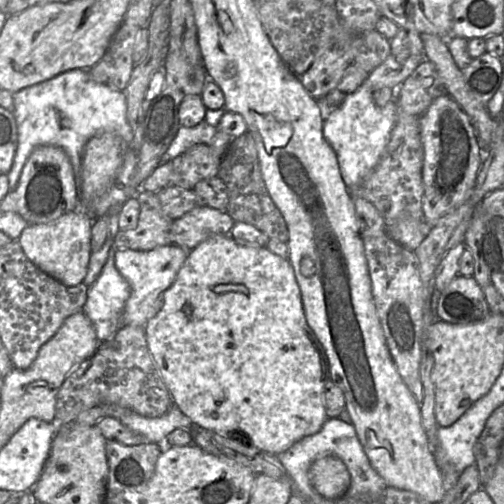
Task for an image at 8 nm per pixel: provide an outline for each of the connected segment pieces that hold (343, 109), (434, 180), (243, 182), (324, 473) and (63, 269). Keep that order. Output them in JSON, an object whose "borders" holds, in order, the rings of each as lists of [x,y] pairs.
{"borders":[[[[366,79],[354,92],[349,94],[324,121],[324,138],[335,151],[340,173],[348,190],[359,187],[377,166],[390,140],[391,132],[397,120],[398,114],[395,100],[391,99],[385,106],[379,107],[374,102],[373,92],[374,87]]],[[[447,93],[437,97],[419,116],[419,125],[424,150],[422,167],[423,218],[429,225],[433,225],[470,196],[484,153],[479,147],[469,117]]],[[[249,131],[231,140],[222,158],[218,176],[228,189],[229,200],[226,212],[235,222],[250,224],[266,234],[269,239],[288,242],[289,232],[286,221],[272,200],[263,180],[256,143]]],[[[335,456],[314,461],[309,469],[312,488],[326,499],[343,496],[350,486],[350,474],[344,462]]],[[[77,208],[46,224],[28,224],[17,240],[26,257],[42,272],[67,287],[83,282],[91,255],[91,227],[93,221]]]]}

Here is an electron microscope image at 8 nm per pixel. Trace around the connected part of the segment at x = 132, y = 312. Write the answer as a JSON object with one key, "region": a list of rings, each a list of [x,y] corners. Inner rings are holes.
{"region":[[[175,244],[161,246],[150,251],[116,250],[115,267],[127,281],[131,290],[121,316],[120,327],[127,325],[145,326],[149,319],[150,310],[157,299],[162,297],[163,293],[174,283],[187,254],[187,250]]]}

